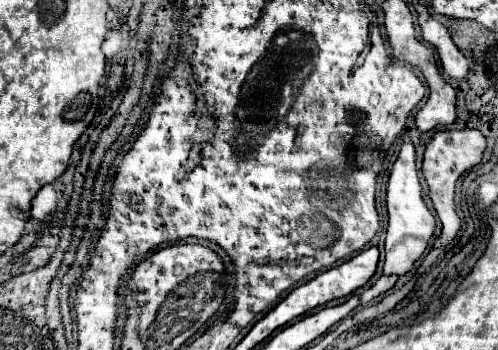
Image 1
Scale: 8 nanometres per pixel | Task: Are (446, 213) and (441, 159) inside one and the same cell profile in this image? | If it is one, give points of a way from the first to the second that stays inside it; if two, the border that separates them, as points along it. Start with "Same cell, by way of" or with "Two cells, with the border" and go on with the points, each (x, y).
Same cell, by way of (444, 191)

